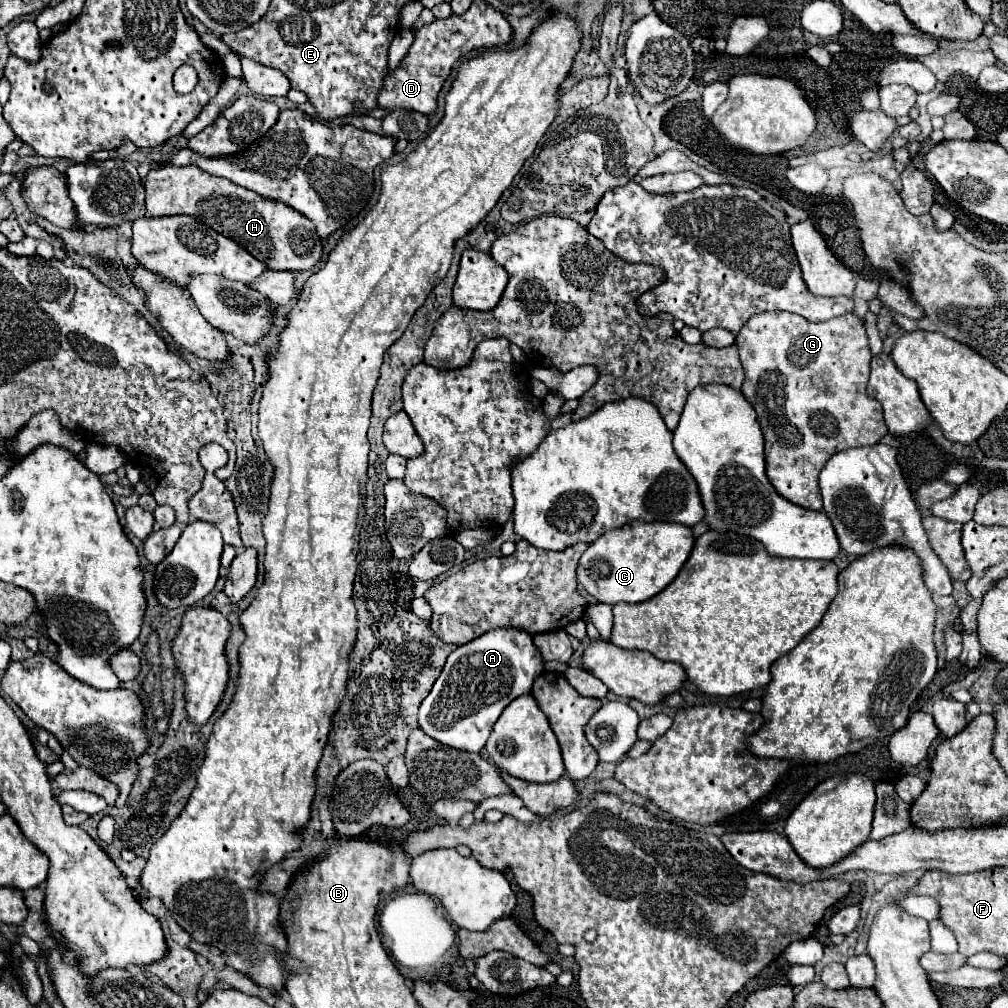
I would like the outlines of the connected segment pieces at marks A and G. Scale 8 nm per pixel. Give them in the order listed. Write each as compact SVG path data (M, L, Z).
M512 627L488 631L488 633L480 635L478 639L474 639L474 643L470 641L462 647L456 647L450 653L440 677L436 679L436 683L432 687L432 691L428 693L428 697L420 705L418 725L426 735L430 735L432 739L436 739L448 747L478 753L486 745L494 723L498 721L502 711L508 707L508 703L512 703L520 695L530 693L532 683L542 673L544 673L544 661L536 653L536 647L534 647L532 637L528 633L524 633L524 631L520 633Z
M766 311L744 323L744 327L736 333L734 345L738 347L740 363L746 375L742 395L754 407L764 431L766 473L770 483L788 501L820 511L822 499L818 475L824 463L844 449L876 445L888 433L880 403L866 393L872 353L864 321L854 313L846 313L824 323L812 323L796 313Z

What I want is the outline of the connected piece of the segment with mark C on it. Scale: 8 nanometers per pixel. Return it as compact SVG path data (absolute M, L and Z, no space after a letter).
M628 523L620 531L612 529L604 533L596 543L588 545L586 553L580 557L578 565L578 583L596 599L596 603L606 603L614 607L616 603L642 603L664 591L678 575L682 565L686 563L694 545L694 537L690 527L678 523Z

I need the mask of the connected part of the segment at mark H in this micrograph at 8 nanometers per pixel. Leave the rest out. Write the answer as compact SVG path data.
M156 167L146 177L146 217L168 217L168 215L192 215L236 241L256 259L264 261L268 269L276 271L306 271L320 263L322 241L318 239L314 225L298 215L294 209L280 201L266 199L244 187L234 185L228 179L212 177L202 169L188 167Z

